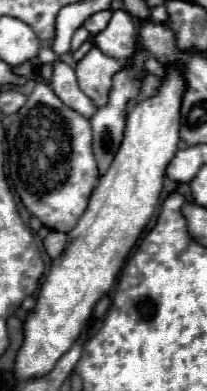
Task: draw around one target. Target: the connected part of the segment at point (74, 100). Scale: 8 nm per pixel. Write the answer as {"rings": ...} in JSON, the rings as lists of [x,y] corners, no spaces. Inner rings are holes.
{"rings":[[[56,59],[52,63],[54,73],[52,73],[52,81],[50,87],[52,91],[62,99],[62,103],[66,103],[66,107],[78,111],[82,117],[92,119],[92,115],[96,113],[94,103],[80,91],[78,81],[76,81],[76,73],[70,65],[66,65],[64,61]]]}

